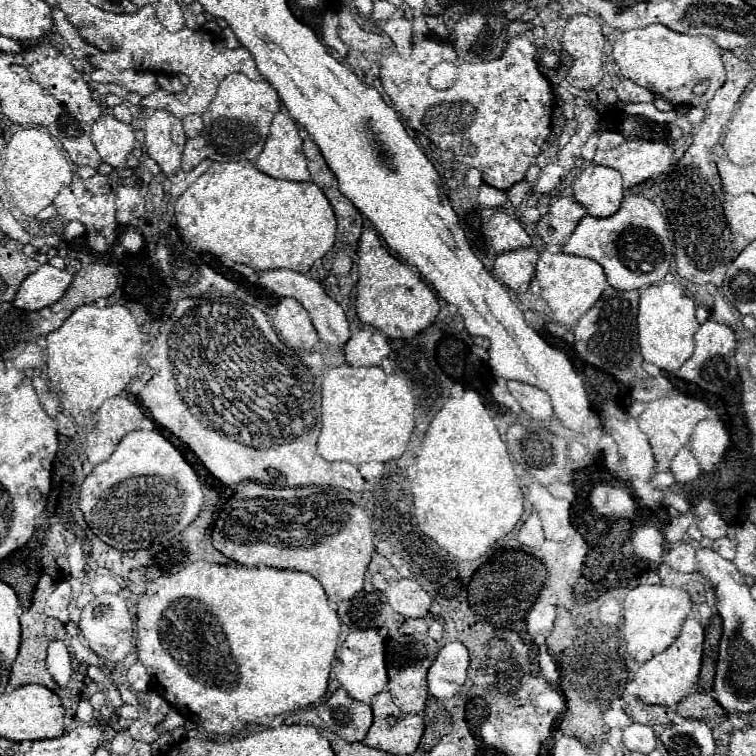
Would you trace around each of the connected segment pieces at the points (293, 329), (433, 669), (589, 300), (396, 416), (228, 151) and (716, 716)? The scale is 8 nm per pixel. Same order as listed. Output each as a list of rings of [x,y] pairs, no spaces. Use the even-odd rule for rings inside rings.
[[[281,299],[273,317],[273,325],[291,349],[311,351],[319,341],[307,311],[295,299]]]
[[[461,641],[445,643],[427,671],[427,691],[441,701],[457,695],[465,683],[467,665],[469,651]]]
[[[561,251],[541,253],[539,263],[535,267],[535,279],[539,283],[541,297],[551,307],[555,321],[561,325],[575,325],[579,321],[579,317],[599,299],[599,295],[603,293],[603,289],[607,285],[605,273],[595,261],[591,261],[587,257],[565,255]]]
[[[333,367],[323,375],[323,403],[321,403],[321,435],[319,435],[319,455],[327,461],[349,461],[349,463],[363,463],[363,461],[397,461],[405,455],[413,427],[415,427],[415,403],[407,383],[395,375],[385,373],[381,367]]]
[[[231,73],[227,75],[211,105],[201,115],[203,117],[203,131],[197,137],[191,137],[185,141],[185,153],[183,153],[183,169],[193,171],[201,161],[243,161],[247,159],[247,153],[253,147],[253,161],[263,151],[265,139],[269,135],[269,125],[279,107],[279,95],[269,85],[269,81],[253,81],[245,77],[243,73]]]
[[[689,693],[687,697],[683,697],[683,701],[679,701],[675,705],[677,713],[681,717],[693,717],[699,721],[707,721],[707,725],[711,725],[711,731],[715,733],[715,743],[717,743],[717,753],[725,755],[727,753],[727,745],[729,745],[729,737],[731,737],[731,719],[725,713],[725,709],[707,693]]]

